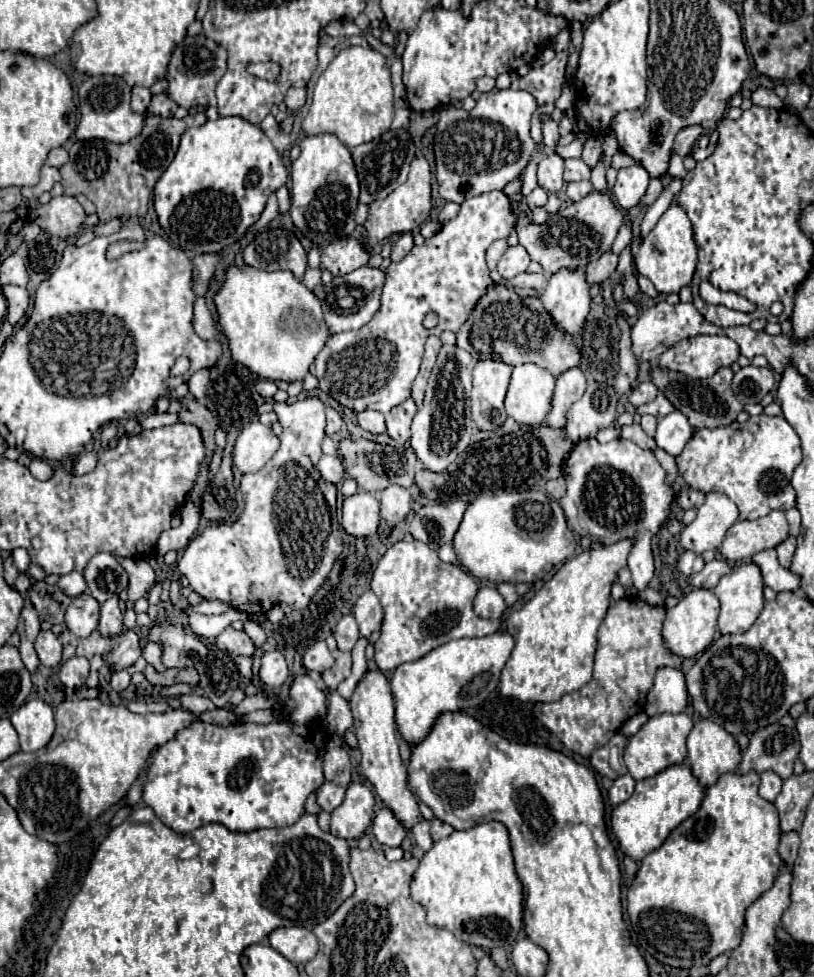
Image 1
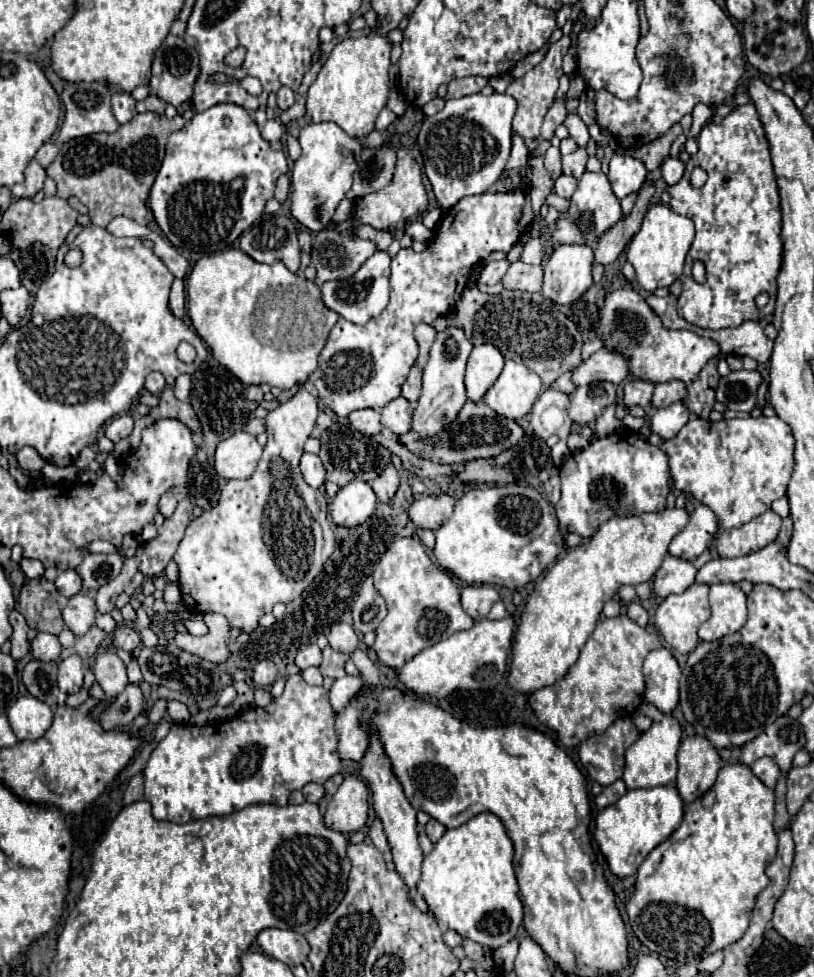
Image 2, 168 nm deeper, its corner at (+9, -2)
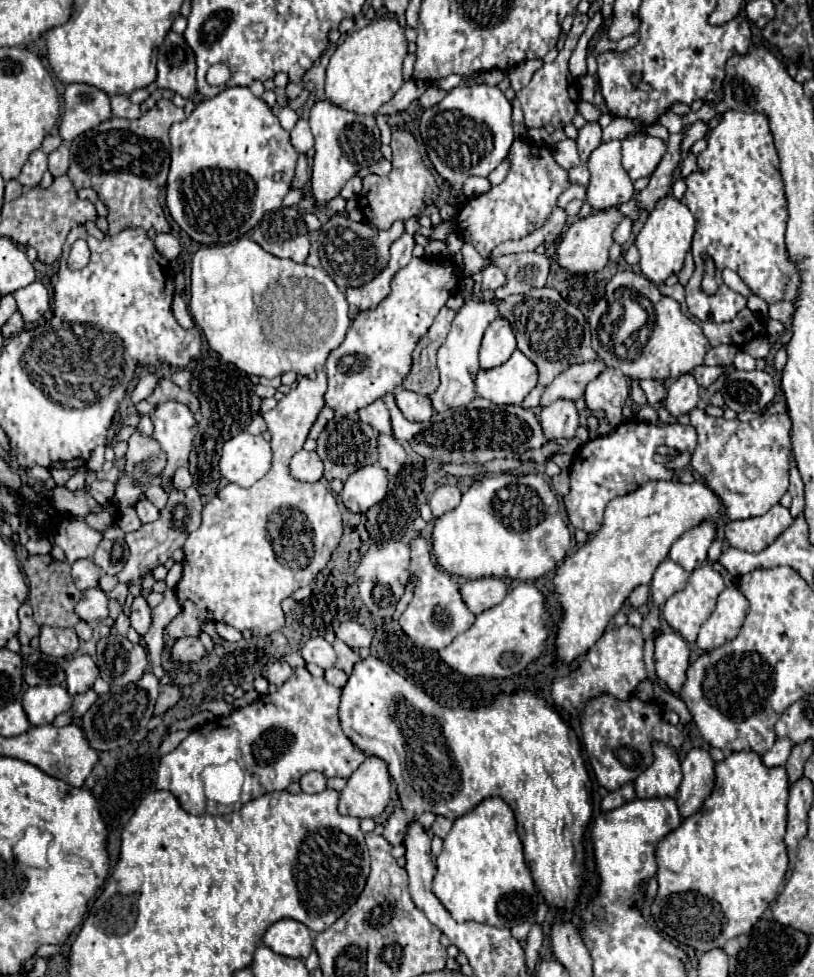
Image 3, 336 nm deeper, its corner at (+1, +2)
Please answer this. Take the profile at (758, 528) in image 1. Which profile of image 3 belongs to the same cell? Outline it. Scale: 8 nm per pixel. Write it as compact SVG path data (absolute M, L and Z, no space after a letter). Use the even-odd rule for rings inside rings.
M775 504L763 516L729 522L725 526L725 540L729 542L729 546L739 550L761 552L791 524L793 524L793 518L789 510L783 508L781 504Z

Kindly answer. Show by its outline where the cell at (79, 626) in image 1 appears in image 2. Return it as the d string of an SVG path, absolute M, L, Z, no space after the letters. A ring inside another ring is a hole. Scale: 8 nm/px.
M75 594L63 610L63 620L75 636L83 636L95 622L95 600L87 594Z

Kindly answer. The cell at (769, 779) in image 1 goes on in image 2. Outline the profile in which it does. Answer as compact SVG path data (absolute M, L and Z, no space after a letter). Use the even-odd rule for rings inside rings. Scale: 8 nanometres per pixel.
M763 756L763 758L755 760L755 762L751 764L751 770L753 770L753 774L755 774L757 778L761 778L761 782L765 782L769 788L775 786L775 782L777 782L777 778L779 778L779 774L781 774L779 766L777 766L775 760L769 758L769 756Z

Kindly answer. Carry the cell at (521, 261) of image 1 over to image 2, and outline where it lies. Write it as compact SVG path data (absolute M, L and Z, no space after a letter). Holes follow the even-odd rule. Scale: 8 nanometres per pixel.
M497 260L495 264L487 264L483 266L481 274L479 274L479 284L487 284L487 286L495 286L501 282L505 270L509 268L509 262L507 260Z

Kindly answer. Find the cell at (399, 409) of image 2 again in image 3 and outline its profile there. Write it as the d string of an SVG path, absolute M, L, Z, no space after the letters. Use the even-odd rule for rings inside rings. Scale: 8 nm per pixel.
M397 390L395 402L397 402L399 410L403 412L403 416L411 422L425 422L433 416L429 396L421 396L421 394L415 394L409 390Z

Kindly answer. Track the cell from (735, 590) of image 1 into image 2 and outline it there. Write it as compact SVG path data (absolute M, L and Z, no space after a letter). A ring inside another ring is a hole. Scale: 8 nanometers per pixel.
M713 584L709 592L711 618L703 624L701 640L721 640L747 622L745 594L735 584Z

